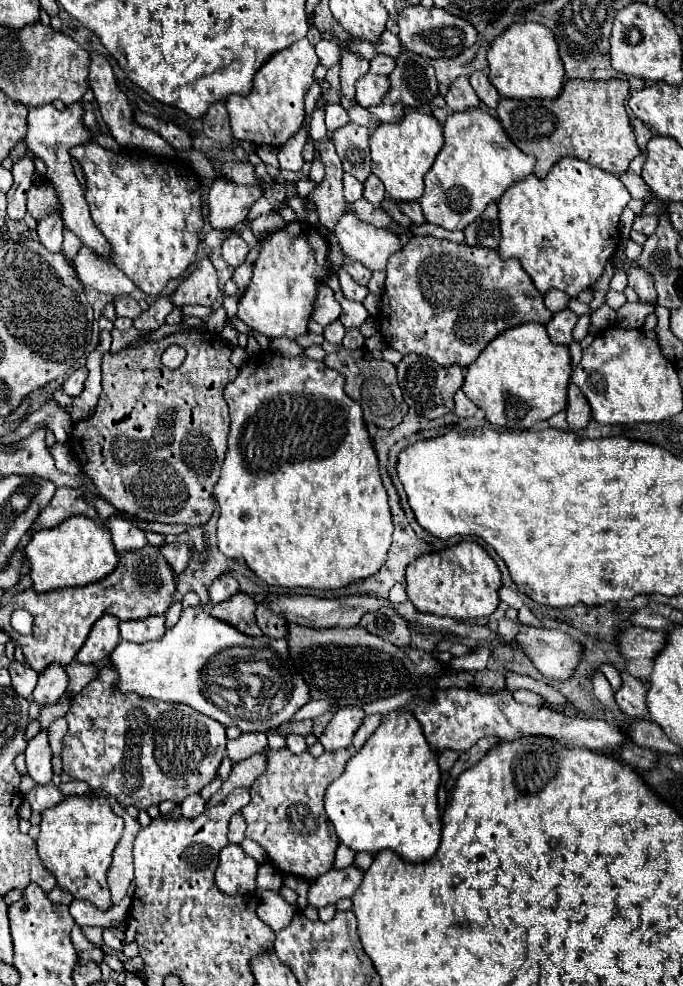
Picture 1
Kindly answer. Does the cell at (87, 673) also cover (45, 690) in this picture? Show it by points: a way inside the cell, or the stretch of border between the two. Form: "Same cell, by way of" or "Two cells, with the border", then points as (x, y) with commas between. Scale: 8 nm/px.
Two cells, with the border (65, 666), (66, 673), (68, 673), (69, 677), (69, 685), (66, 694)

